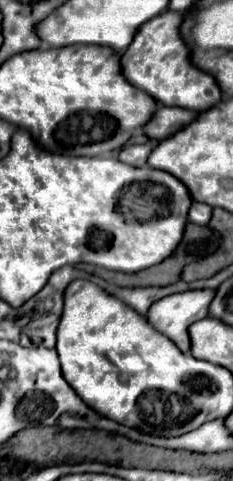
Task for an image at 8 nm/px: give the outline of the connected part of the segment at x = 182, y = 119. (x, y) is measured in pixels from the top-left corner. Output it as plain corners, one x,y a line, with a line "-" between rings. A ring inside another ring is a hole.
159,106
153,112
151,120
143,126
143,134
147,134
153,140
165,140
167,136
171,136
177,130
181,130
183,126
187,126
195,116
197,116
197,112
185,112
183,108

